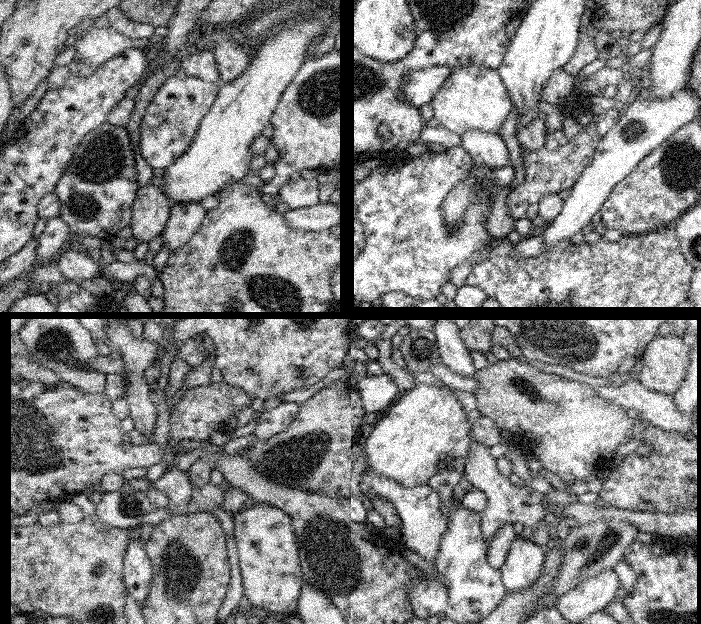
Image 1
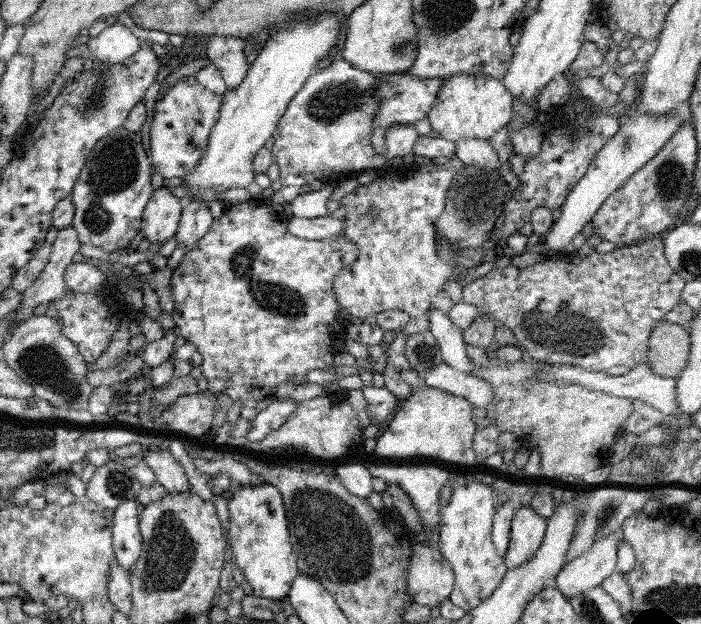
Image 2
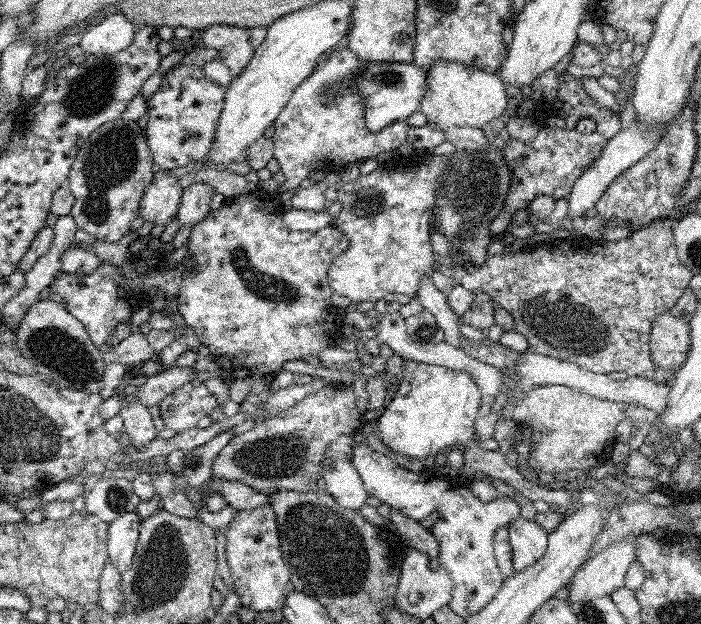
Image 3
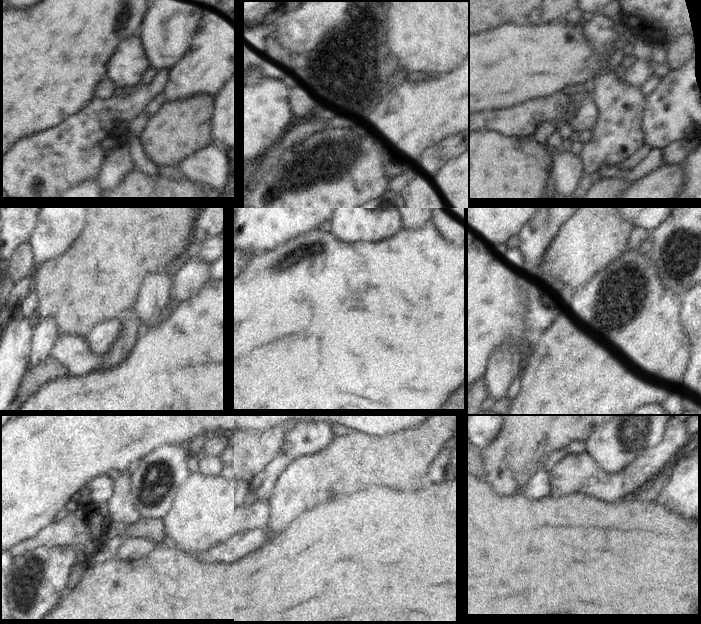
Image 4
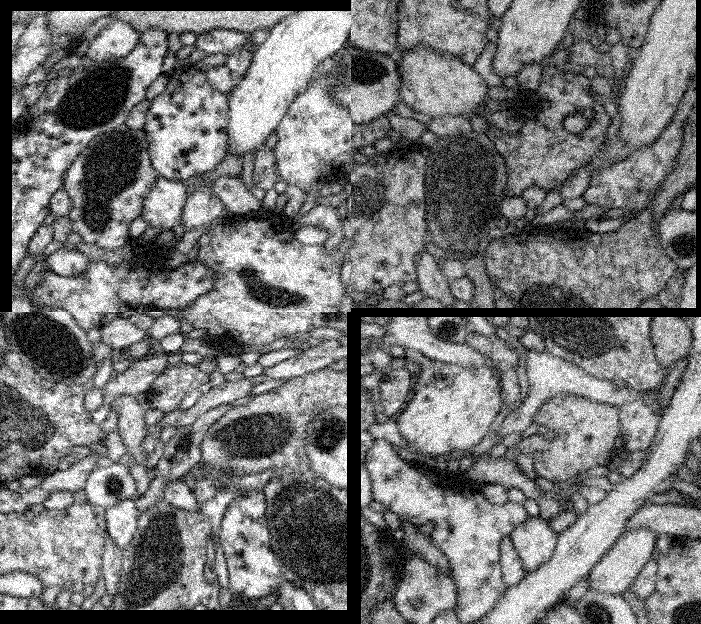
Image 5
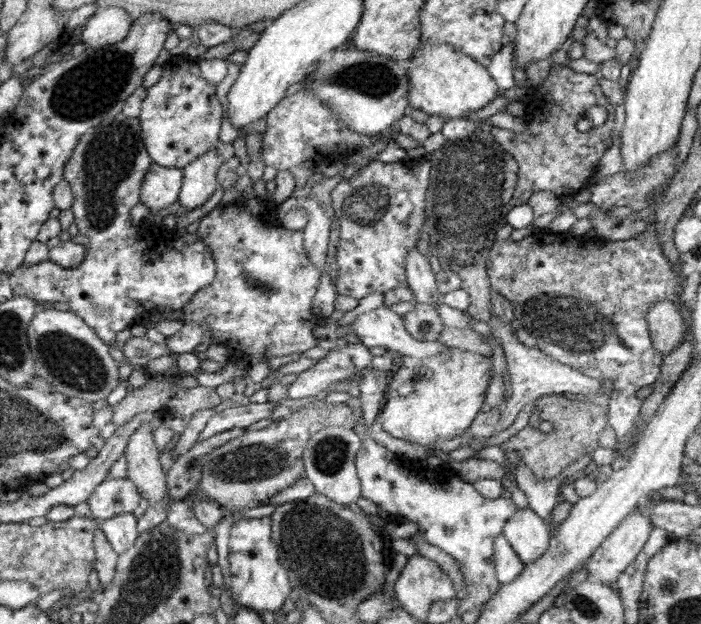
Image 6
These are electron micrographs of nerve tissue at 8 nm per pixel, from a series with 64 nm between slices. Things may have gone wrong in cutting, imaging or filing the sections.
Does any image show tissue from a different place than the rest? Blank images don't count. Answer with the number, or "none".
4

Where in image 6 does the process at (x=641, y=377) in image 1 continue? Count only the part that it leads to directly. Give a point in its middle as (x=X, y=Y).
(x=668, y=327)

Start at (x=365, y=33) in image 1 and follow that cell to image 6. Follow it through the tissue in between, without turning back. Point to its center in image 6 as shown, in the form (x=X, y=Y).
(x=391, y=26)

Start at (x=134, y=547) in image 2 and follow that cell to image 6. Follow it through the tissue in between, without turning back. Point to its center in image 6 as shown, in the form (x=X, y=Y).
(x=121, y=531)

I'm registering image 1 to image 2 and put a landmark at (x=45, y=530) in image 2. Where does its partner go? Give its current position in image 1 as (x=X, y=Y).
(x=54, y=548)

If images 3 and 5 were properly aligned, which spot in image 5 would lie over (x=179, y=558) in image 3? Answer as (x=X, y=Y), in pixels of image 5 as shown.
(x=177, y=544)

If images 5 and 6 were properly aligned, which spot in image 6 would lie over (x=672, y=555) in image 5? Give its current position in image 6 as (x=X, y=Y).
(x=661, y=552)

